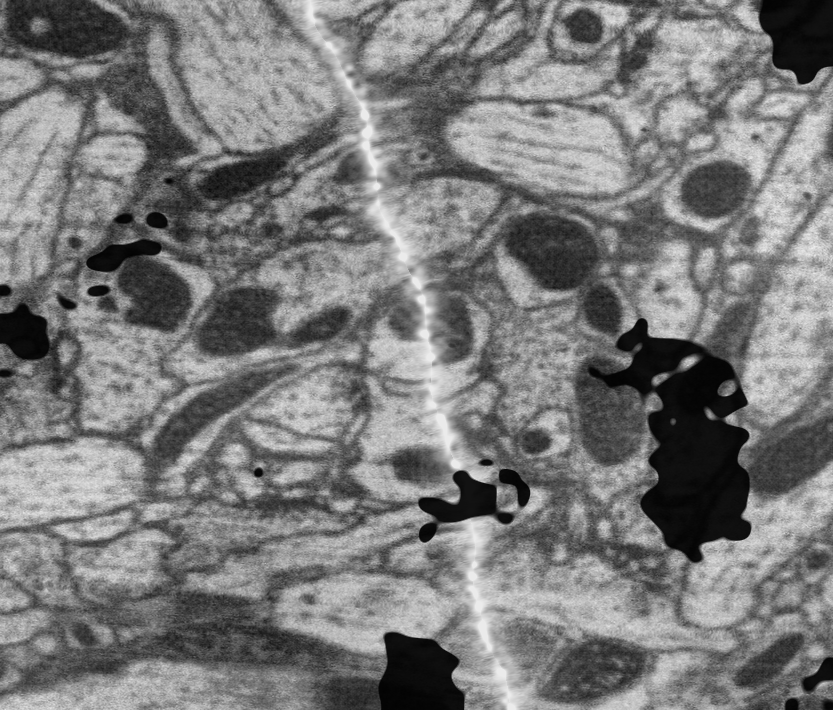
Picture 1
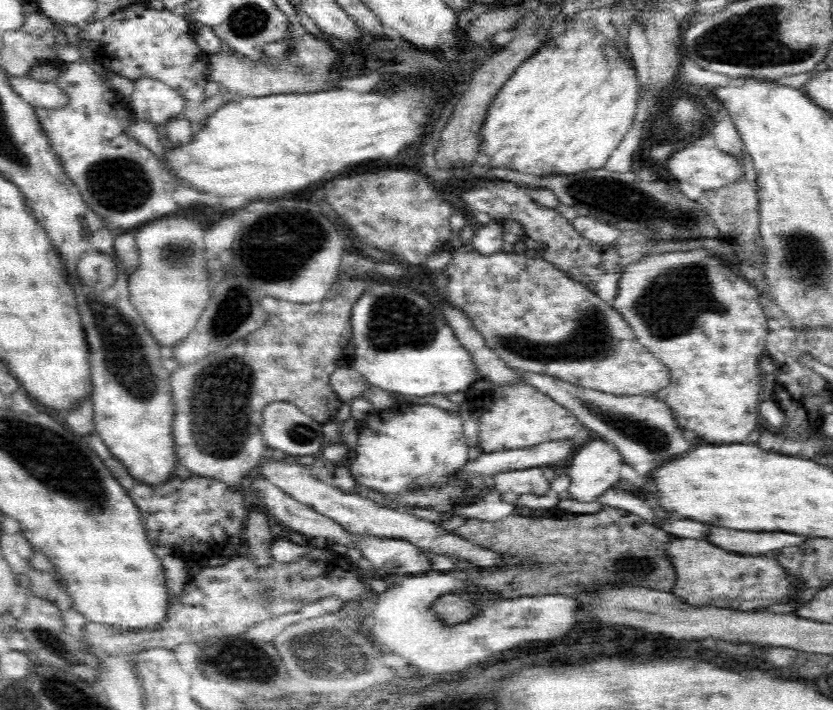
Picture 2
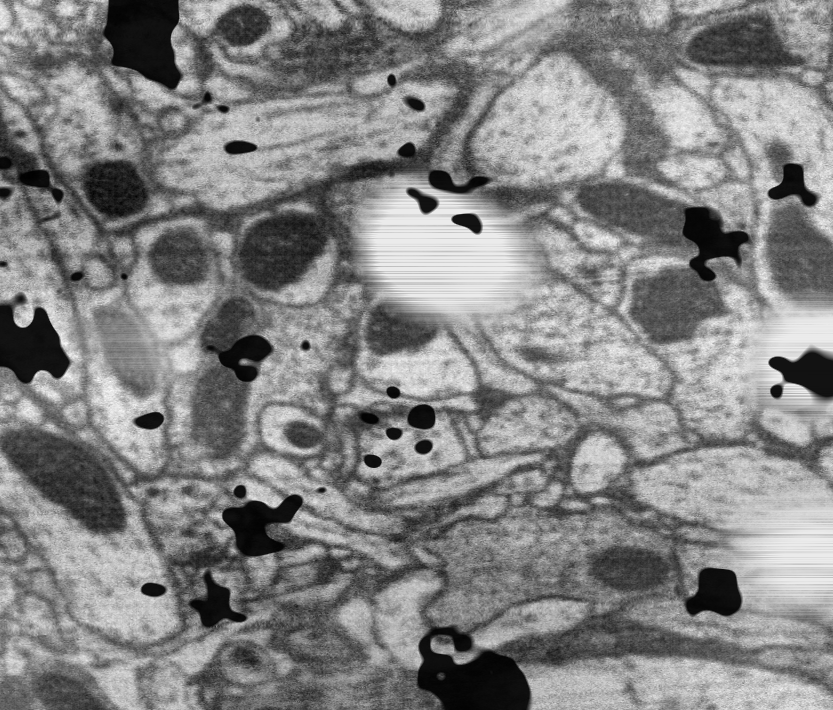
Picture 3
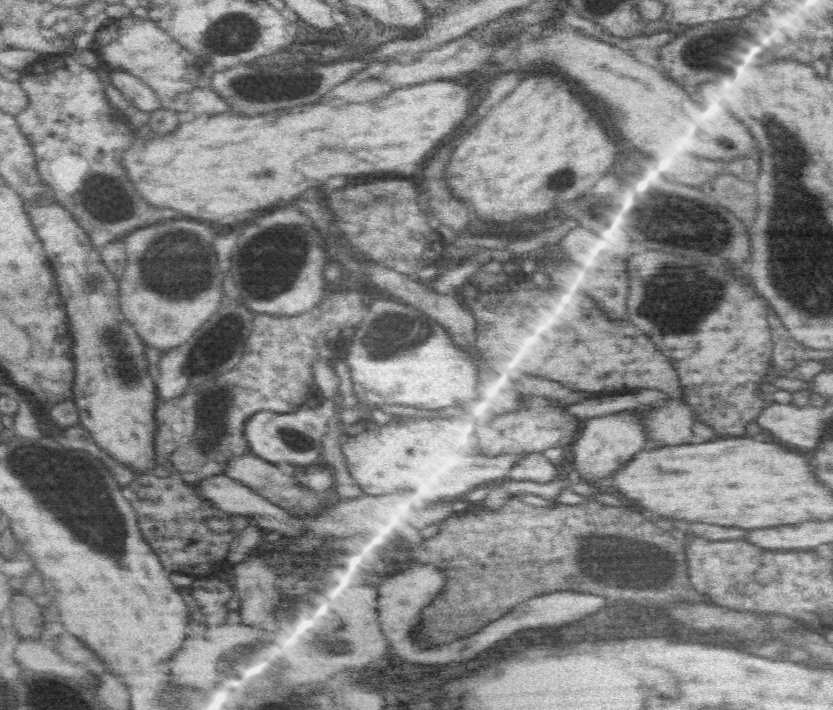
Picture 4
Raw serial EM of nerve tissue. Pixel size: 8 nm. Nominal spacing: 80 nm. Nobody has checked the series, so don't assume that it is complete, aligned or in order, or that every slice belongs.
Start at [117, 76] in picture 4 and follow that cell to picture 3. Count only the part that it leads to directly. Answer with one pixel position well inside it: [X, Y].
[152, 94]

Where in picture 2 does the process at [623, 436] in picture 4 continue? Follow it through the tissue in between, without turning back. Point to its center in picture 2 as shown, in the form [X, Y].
[597, 465]

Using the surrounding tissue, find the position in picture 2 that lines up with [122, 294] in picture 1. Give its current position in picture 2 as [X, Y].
[707, 303]

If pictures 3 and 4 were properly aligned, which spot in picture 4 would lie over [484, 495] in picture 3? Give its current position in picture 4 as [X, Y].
[489, 489]

